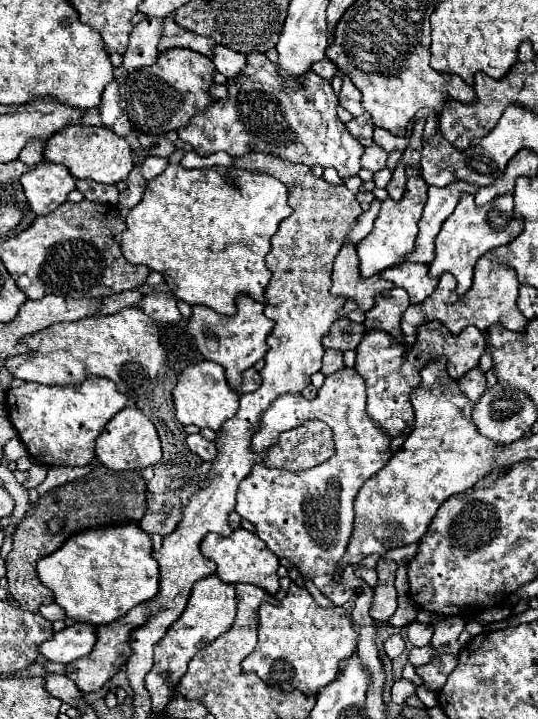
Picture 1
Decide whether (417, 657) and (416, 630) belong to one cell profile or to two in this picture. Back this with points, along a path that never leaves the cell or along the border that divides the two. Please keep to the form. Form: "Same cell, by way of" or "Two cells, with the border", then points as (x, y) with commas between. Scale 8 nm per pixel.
Two cells, with the border (414, 647), (420, 648), (431, 644)

